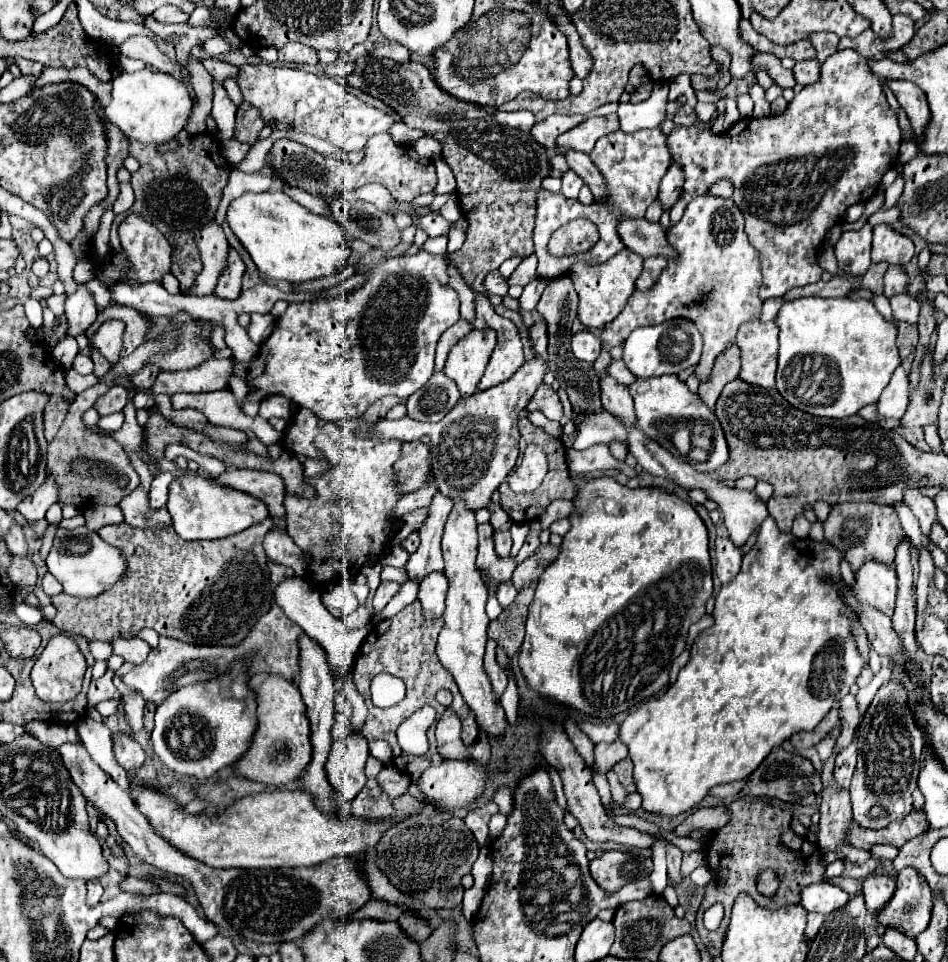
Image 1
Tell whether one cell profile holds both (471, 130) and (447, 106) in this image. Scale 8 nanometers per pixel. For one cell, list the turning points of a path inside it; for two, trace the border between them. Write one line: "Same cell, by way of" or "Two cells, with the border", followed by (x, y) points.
Same cell, by way of (457, 123)

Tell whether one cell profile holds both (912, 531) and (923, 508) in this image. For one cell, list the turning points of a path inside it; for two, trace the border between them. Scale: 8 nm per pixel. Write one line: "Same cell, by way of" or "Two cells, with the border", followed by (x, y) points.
Two cells, with the border (903, 502), (919, 520), (921, 533), (928, 540)

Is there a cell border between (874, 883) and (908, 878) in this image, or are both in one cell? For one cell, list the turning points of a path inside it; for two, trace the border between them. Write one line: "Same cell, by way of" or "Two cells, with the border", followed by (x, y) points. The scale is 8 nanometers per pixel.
Two cells, with the border (875, 917), (890, 903), (890, 900), (892, 900), (892, 898), (894, 897), (894, 892), (896, 891), (897, 884), (896, 880)

